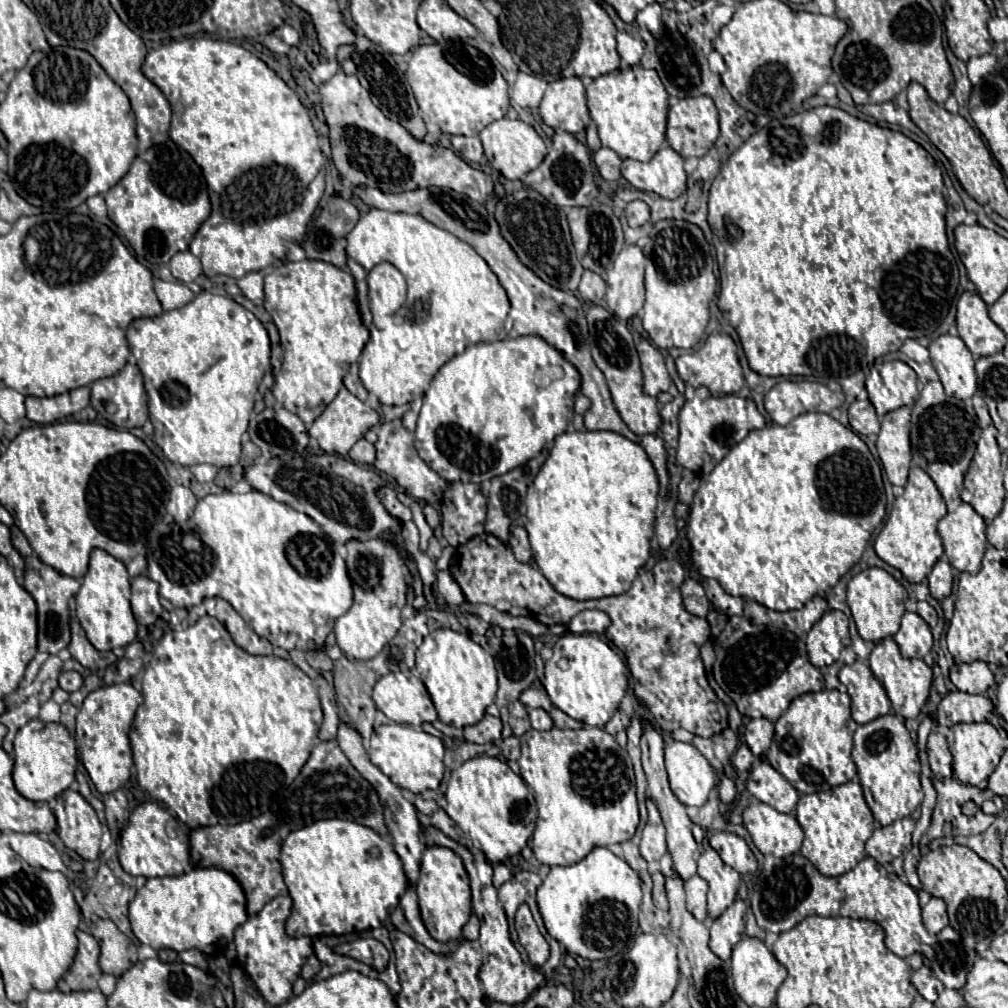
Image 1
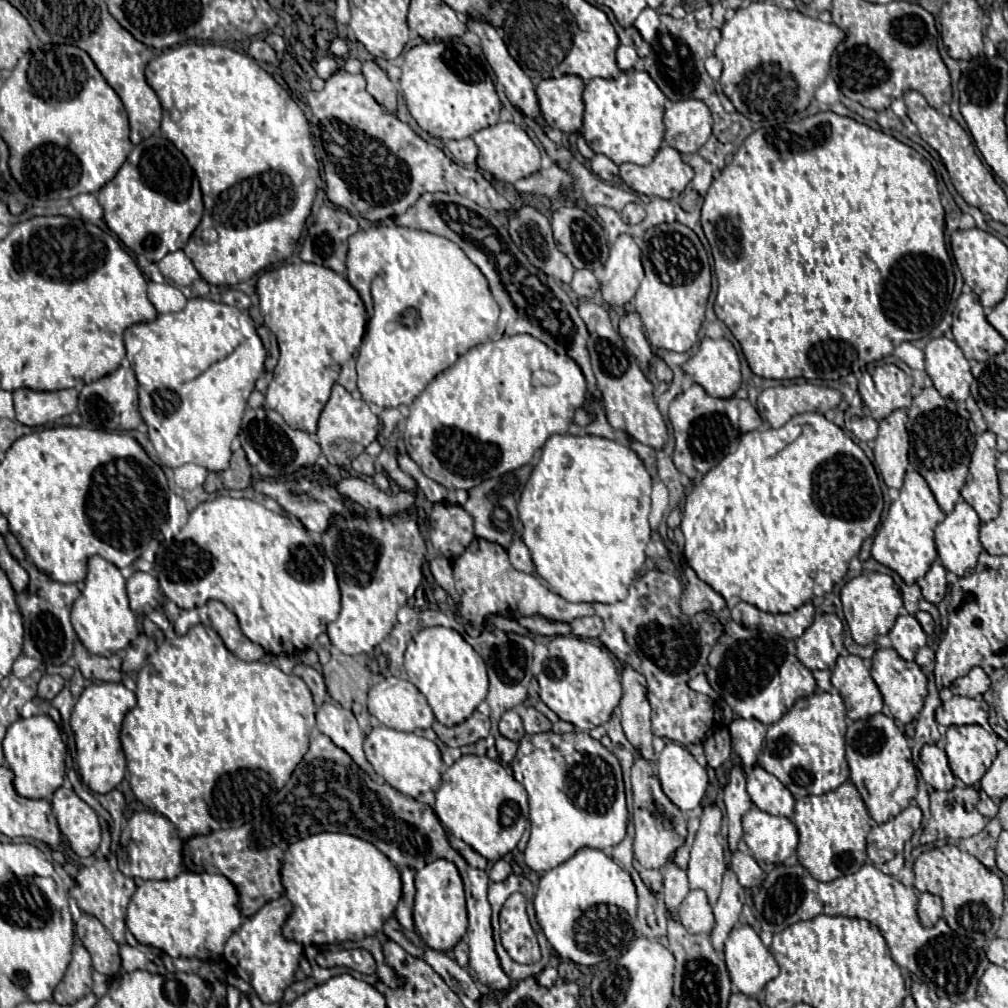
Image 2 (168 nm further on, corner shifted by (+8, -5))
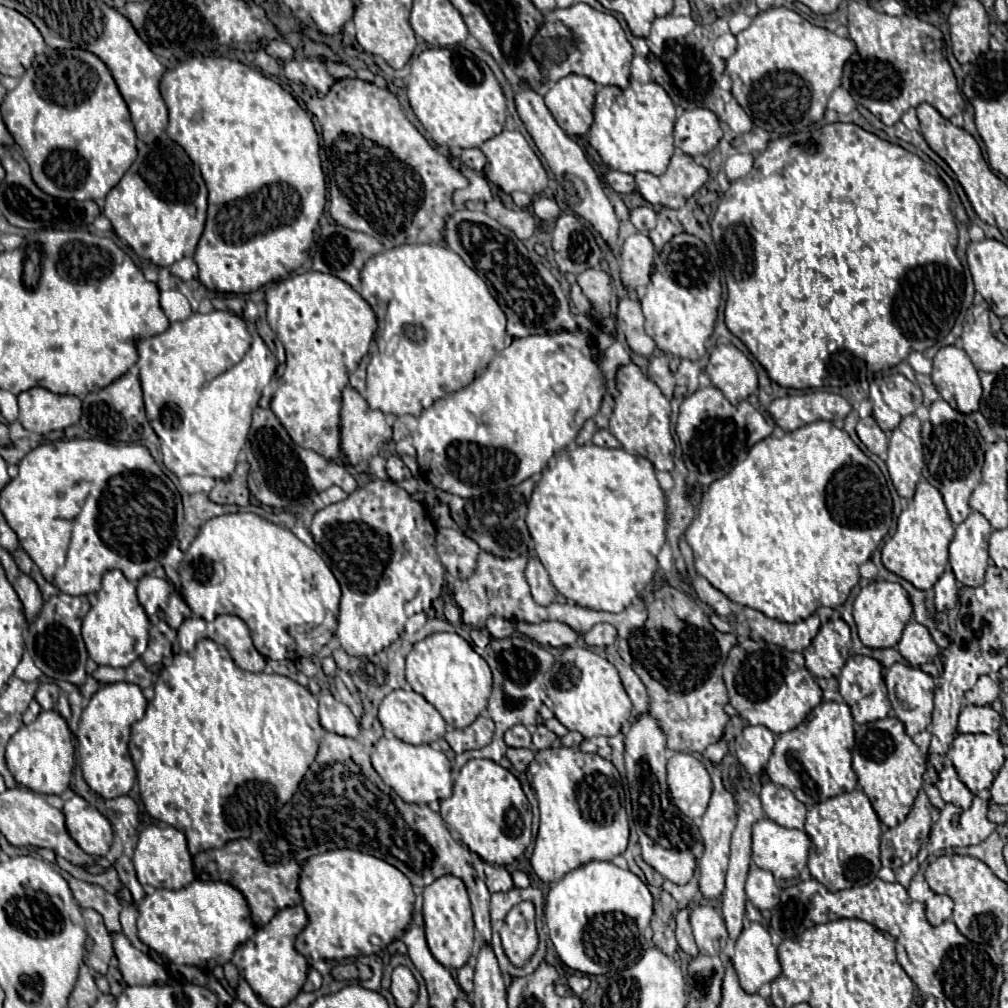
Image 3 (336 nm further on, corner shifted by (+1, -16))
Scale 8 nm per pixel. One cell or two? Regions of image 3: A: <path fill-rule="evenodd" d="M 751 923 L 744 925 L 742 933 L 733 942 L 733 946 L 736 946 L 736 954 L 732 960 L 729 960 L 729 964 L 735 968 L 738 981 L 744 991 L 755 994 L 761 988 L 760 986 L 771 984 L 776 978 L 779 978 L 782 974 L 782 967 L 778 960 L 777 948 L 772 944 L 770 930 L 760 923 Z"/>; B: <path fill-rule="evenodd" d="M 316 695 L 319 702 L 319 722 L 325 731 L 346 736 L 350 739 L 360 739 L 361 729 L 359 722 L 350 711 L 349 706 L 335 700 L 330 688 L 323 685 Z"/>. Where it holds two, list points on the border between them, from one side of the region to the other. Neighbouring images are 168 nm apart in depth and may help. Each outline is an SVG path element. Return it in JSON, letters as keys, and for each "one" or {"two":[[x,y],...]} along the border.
{"A":"one","B":"one"}

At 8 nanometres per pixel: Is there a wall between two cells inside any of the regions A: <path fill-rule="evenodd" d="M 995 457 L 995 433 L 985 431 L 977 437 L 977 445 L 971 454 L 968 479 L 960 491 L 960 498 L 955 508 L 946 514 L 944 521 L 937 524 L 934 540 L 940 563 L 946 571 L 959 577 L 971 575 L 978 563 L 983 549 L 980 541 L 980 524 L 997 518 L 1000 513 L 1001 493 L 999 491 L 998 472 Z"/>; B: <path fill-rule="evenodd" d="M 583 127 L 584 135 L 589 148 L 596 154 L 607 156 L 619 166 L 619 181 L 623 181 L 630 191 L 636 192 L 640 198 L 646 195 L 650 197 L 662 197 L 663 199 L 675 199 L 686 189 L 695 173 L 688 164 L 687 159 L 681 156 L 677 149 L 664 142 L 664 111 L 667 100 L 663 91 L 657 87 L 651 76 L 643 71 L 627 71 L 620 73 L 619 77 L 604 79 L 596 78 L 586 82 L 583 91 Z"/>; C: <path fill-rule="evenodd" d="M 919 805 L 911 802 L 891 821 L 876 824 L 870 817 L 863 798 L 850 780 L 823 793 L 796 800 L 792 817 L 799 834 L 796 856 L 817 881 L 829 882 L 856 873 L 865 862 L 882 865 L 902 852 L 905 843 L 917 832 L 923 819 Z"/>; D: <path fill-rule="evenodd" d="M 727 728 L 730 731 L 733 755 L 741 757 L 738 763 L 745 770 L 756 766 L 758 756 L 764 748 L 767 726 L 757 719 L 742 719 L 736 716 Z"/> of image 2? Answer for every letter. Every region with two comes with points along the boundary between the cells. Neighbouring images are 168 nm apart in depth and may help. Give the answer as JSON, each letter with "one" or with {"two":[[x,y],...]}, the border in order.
{"A":{"two":[[960,498],[974,510],[981,521]]},"B":{"two":[[664,142],[651,162],[644,165],[634,162],[623,162],[619,166]]},"C":{"two":[[873,823],[865,837],[865,851],[869,860]]},"D":"one"}

